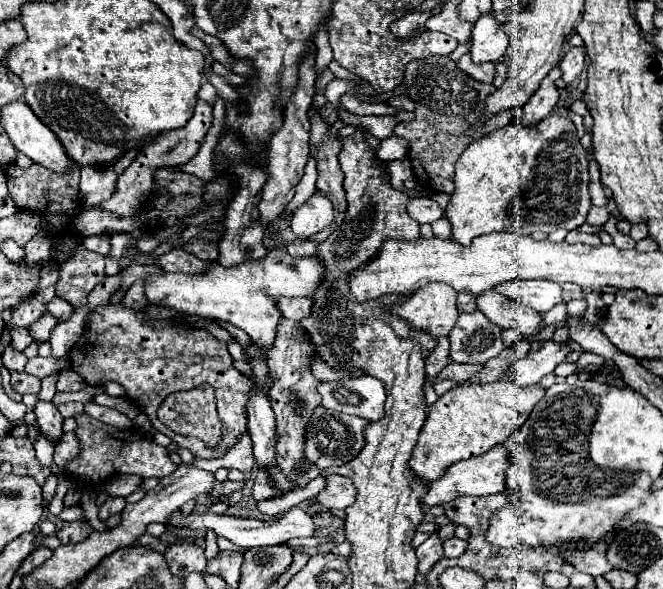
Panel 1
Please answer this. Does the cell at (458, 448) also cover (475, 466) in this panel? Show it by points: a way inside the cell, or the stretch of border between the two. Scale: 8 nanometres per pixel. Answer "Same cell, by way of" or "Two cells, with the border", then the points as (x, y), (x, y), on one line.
Two cells, with the border (429, 484), (439, 479), (452, 463), (463, 461), (473, 456), (483, 455), (486, 451), (496, 447), (496, 445), (504, 444)

